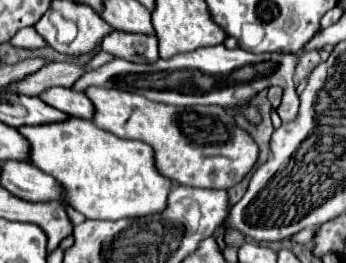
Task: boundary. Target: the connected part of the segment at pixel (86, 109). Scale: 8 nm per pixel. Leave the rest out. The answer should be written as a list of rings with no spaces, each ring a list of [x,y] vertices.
[[[51,87],[51,89],[43,91],[39,95],[39,99],[71,117],[93,119],[93,105],[89,103],[87,95],[83,95],[79,91],[69,91],[65,87]]]

